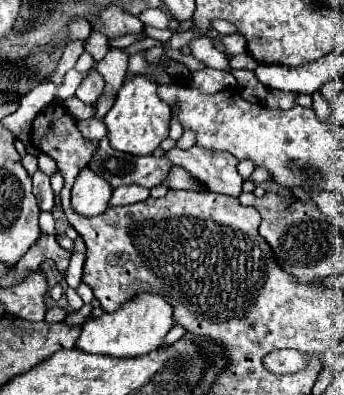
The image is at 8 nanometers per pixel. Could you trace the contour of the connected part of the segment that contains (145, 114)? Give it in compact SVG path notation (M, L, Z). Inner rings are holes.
M136 75L124 81L112 109L104 117L104 123L108 127L108 139L114 149L132 155L150 155L168 137L170 107L158 97L156 89L158 85L146 75Z

